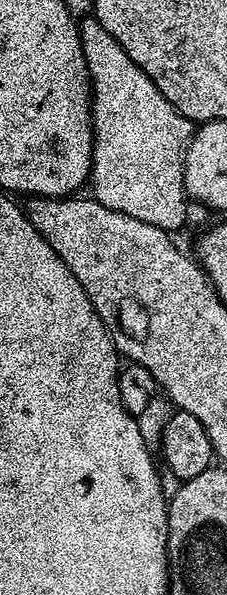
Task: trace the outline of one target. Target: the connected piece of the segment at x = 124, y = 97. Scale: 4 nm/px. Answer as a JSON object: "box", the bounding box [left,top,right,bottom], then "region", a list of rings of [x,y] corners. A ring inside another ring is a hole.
{"box":[79,19,194,233],"region":[[[82,19],[79,27],[93,105],[92,199],[107,210],[119,210],[119,214],[131,214],[139,222],[176,233],[176,228],[184,226],[191,207],[185,194],[185,146],[193,137],[194,121],[179,114],[159,94],[159,86],[131,62],[127,50],[98,20]]]}

